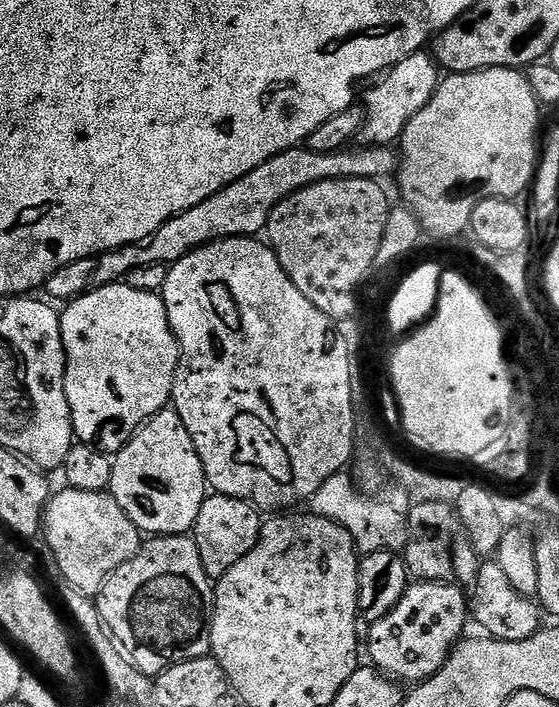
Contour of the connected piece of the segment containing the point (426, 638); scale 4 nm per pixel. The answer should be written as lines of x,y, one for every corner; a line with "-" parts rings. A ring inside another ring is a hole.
452,582
409,583
398,606
367,629
371,667
383,672
388,679
408,686
426,681
447,662
448,655
465,635
464,623
469,623
469,620
470,604
463,587

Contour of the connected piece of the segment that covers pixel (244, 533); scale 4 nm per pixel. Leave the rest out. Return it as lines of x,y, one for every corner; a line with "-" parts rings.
209,495
202,510
198,510
194,529
198,554
208,577
222,577
228,573
230,566
242,562
242,558
246,558
246,554
250,554
250,550
254,550
254,546
260,541
261,527
261,513
251,504
229,496

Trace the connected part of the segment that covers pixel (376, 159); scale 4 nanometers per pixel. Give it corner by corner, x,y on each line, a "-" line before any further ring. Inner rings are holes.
306,146
291,148
282,154
274,154
262,166
250,170
242,178
238,178
230,186
218,190
206,202
186,210
181,216
174,217
170,222
166,222
150,238
146,238
141,244
131,244
118,250
104,252
98,257
98,263
94,274
92,275
92,288
101,288
111,284
119,284
130,274
130,270
138,270
142,266
151,264
167,264
169,266
176,264
186,254
198,250
207,244
213,244
216,240
225,240
226,238
238,238
239,236
259,237
267,229
270,214
286,198
290,198
298,190
306,190
306,186
314,186
318,182
327,180
374,180
384,182
387,176
395,177
398,172
398,152
392,146
349,146
338,152
319,152
310,150

